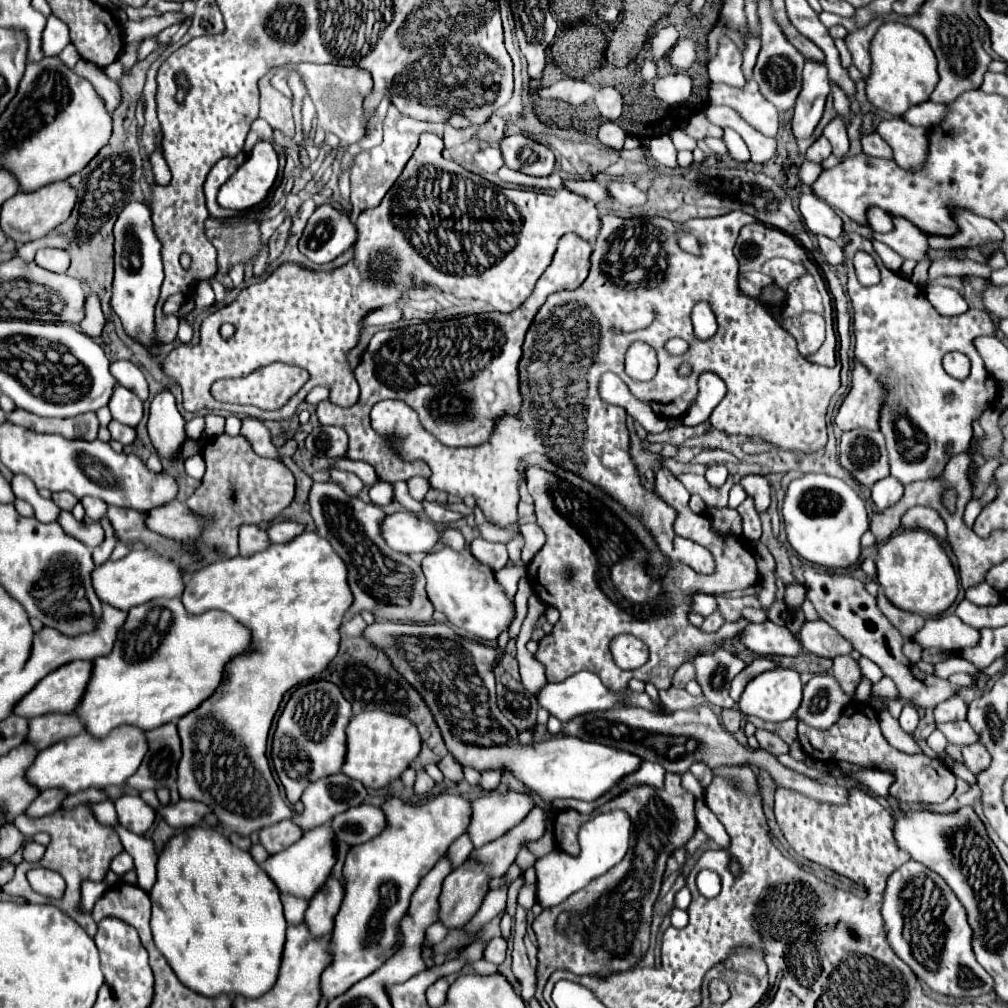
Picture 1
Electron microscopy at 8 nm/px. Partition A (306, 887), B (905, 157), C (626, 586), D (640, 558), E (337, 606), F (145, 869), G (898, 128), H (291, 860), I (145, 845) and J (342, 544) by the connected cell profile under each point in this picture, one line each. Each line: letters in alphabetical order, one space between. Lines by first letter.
A H
B G
C D
E
F I
J

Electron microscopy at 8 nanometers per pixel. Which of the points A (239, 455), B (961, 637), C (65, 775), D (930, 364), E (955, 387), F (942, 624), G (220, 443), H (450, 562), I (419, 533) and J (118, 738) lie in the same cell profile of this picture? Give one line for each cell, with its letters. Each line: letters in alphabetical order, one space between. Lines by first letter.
A G
B F
C J
D E
H
I

